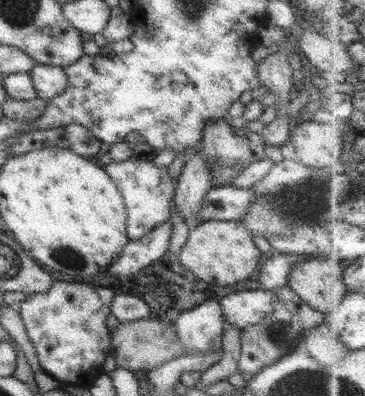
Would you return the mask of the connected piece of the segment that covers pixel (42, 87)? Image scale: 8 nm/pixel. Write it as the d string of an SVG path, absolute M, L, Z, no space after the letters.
M40 64L30 73L37 98L47 102L58 97L68 88L68 78L64 67L51 66L50 64Z

